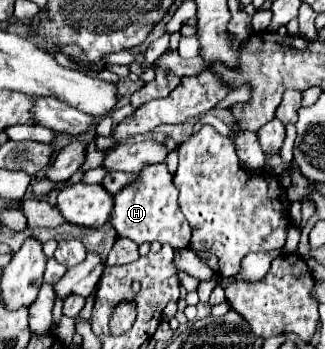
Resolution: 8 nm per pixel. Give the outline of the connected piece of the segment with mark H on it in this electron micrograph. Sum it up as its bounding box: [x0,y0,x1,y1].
[108,163,192,250]

